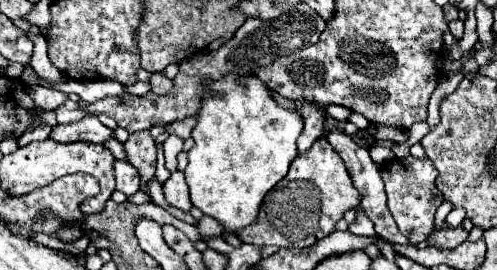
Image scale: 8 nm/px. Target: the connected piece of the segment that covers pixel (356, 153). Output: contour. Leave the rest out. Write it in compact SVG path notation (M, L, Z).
M334 130L328 134L328 142L334 146L334 150L340 154L340 158L344 160L350 176L352 176L352 182L354 182L354 188L360 192L360 208L364 210L364 214L374 222L374 230L380 238L384 238L386 242L390 244L408 244L408 240L400 234L400 230L396 228L396 222L386 206L386 192L384 192L384 182L382 182L382 172L378 168L378 164L370 158L368 154L368 148L362 148L358 146L348 134L340 132L340 130Z

